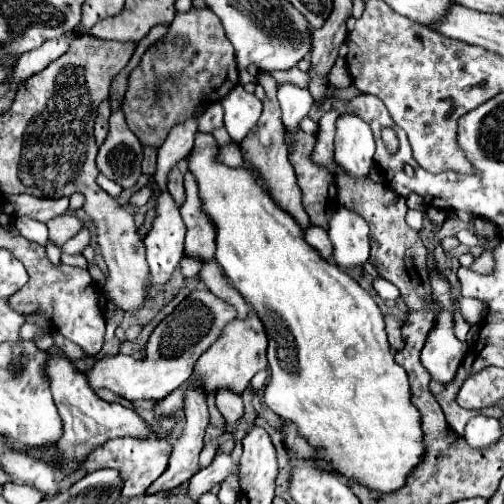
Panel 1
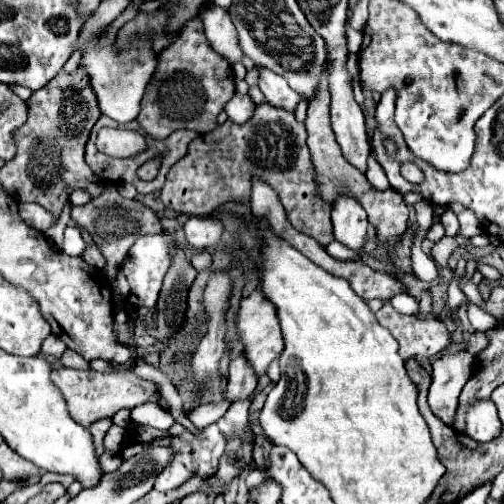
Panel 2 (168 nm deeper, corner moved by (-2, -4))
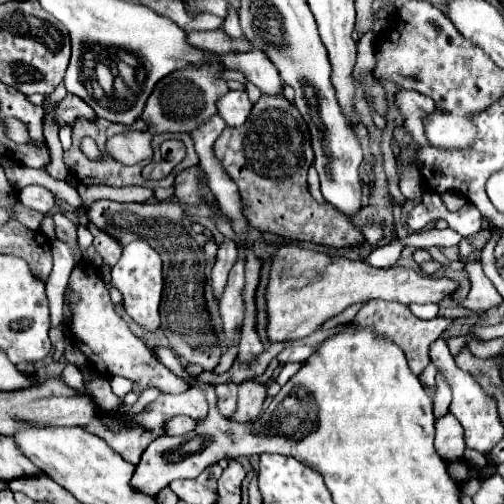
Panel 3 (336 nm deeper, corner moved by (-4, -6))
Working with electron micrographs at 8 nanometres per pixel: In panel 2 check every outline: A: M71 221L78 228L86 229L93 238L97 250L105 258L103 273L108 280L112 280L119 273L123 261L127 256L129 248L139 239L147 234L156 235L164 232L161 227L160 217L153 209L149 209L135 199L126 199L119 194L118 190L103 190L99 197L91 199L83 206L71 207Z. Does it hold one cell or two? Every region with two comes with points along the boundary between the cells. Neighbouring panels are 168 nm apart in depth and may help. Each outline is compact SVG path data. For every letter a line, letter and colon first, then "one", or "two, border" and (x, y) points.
A: one

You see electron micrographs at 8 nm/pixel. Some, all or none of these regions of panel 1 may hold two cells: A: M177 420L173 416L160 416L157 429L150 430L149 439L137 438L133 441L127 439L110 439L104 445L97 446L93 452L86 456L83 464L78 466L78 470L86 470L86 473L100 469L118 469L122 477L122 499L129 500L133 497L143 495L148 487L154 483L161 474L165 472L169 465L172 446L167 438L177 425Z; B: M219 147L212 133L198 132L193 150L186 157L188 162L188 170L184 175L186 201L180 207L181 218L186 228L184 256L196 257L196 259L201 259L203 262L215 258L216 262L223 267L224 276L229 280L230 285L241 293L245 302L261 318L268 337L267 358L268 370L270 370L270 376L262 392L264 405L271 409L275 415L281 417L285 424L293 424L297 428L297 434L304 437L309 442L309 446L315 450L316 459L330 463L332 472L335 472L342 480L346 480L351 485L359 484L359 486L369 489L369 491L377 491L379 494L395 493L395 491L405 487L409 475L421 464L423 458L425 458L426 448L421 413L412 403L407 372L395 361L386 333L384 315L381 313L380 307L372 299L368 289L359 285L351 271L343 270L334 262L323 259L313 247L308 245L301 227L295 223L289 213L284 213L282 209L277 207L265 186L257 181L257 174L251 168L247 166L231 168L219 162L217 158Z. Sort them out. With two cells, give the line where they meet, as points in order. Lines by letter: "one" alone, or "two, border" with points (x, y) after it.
A: one
B: two, border (188, 169), (196, 178), (201, 209), (215, 226), (214, 257)

